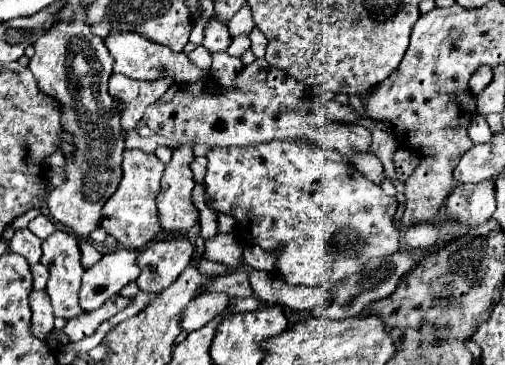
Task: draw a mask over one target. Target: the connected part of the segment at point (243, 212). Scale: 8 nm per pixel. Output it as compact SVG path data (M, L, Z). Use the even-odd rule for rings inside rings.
M269 142L247 148L213 148L207 154L207 160L209 168L205 184L213 208L233 216L251 244L277 254L273 274L287 284L331 288L357 274L357 270L365 270L365 262L335 262L337 258L389 258L389 254L399 250L401 234L393 224L397 198L387 196L377 184L369 182L361 172L355 172L351 164L327 160L319 146L307 142Z

